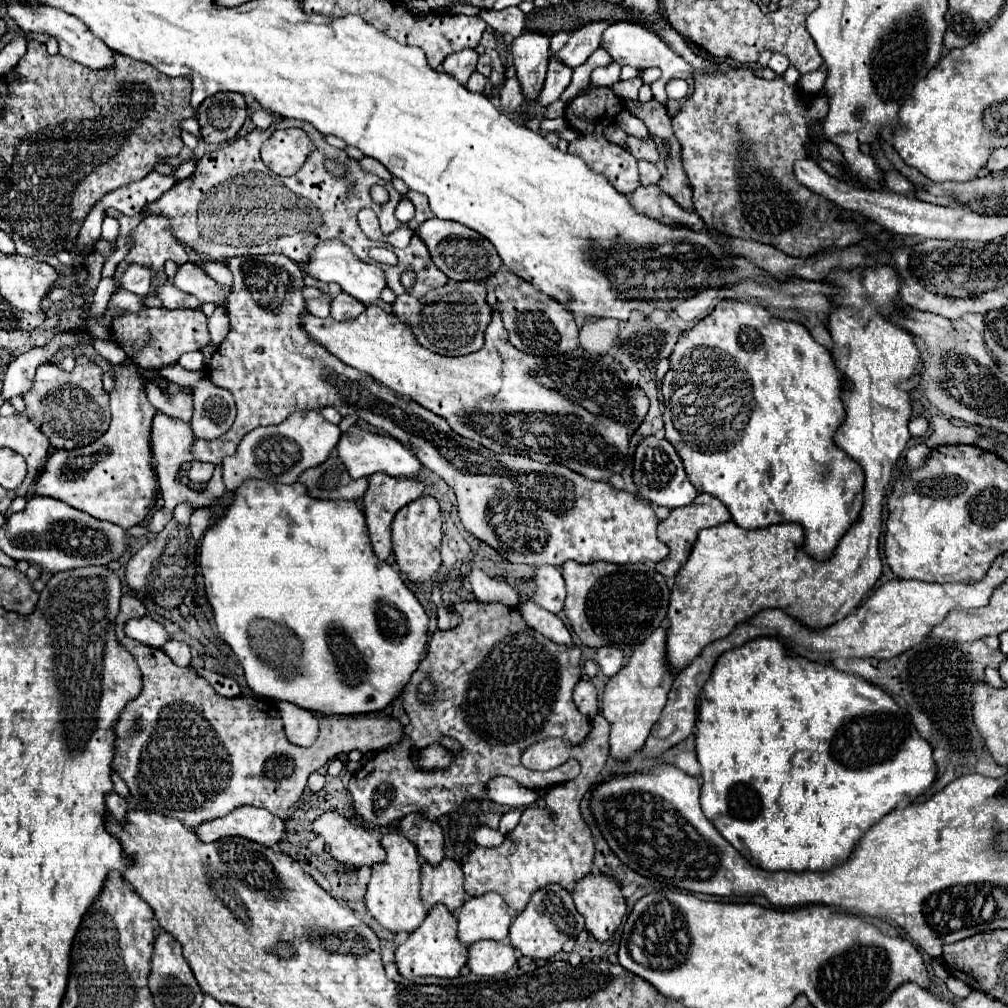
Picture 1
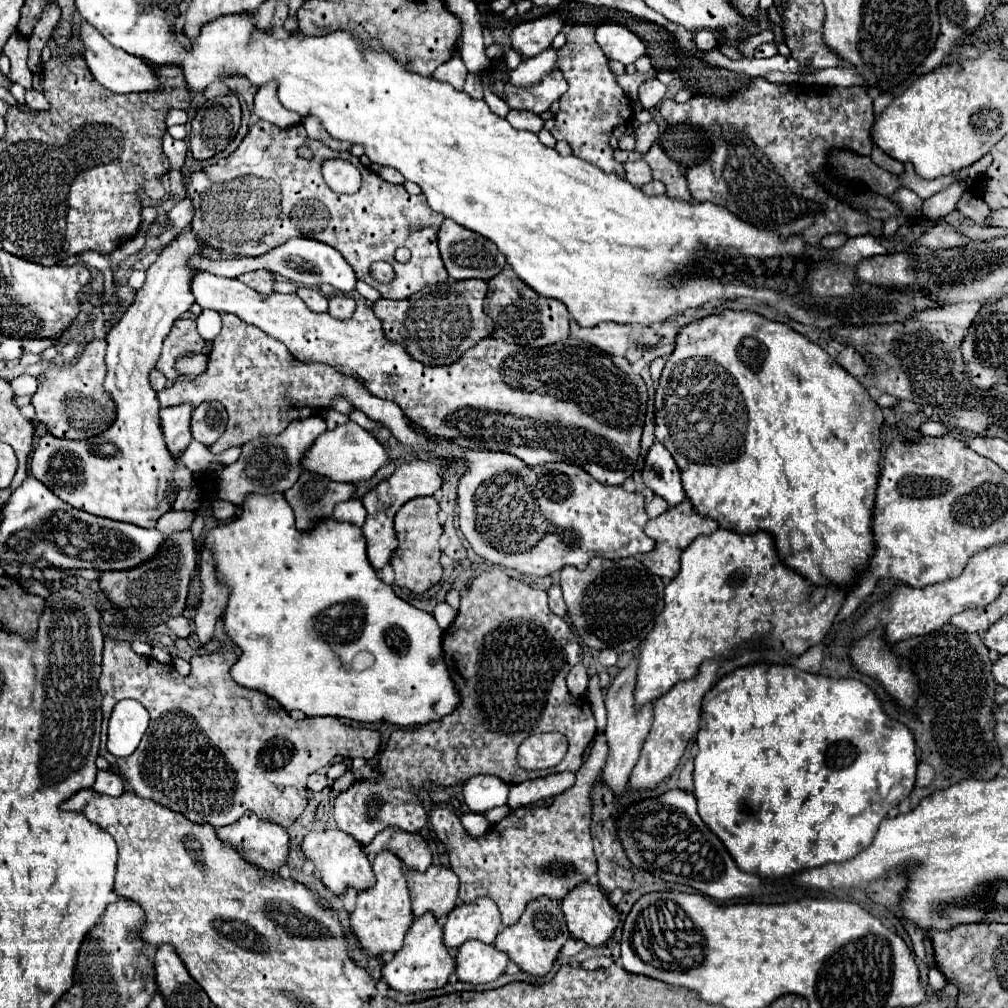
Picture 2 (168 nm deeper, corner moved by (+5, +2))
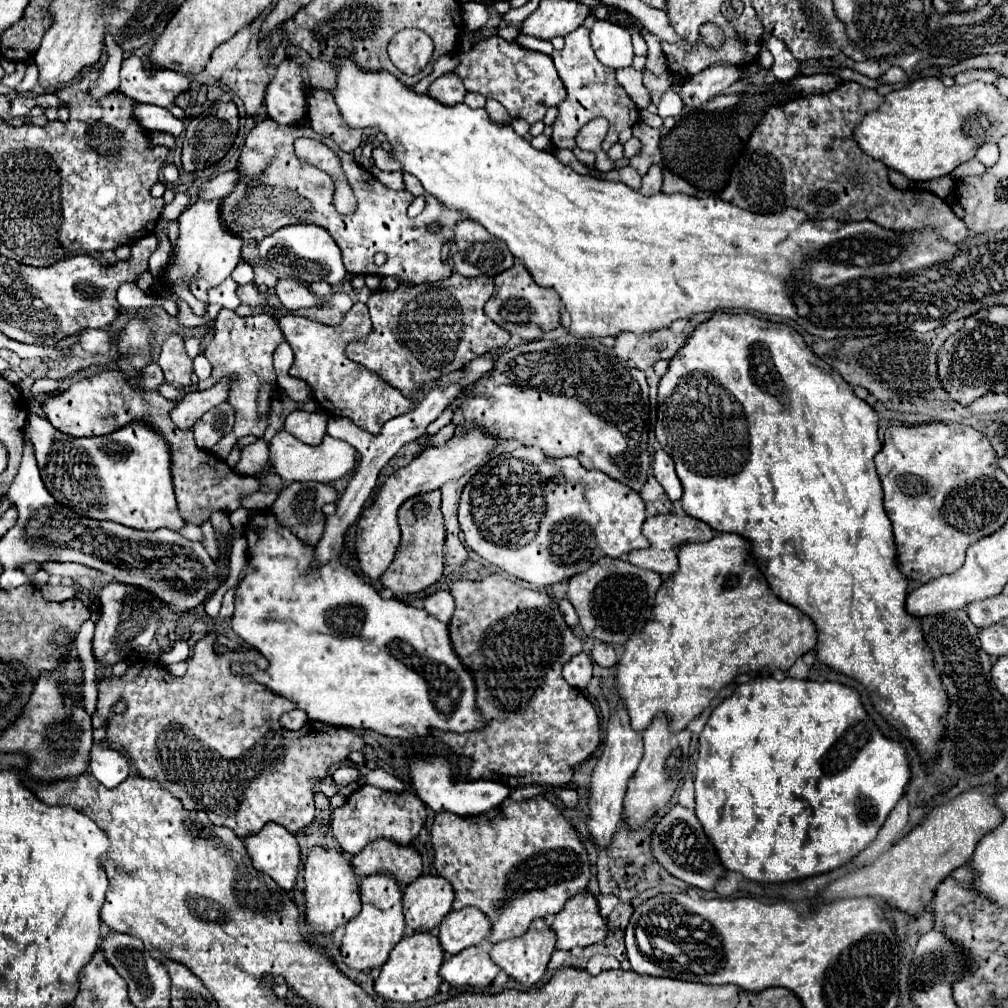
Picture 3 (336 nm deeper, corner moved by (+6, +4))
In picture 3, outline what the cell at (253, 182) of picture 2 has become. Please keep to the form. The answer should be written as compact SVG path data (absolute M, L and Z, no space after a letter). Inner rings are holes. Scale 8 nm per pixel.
M270 118L258 122L246 136L236 172L240 172L240 180L236 182L234 190L220 200L220 220L224 228L232 232L232 236L246 244L260 242L288 224L316 224L324 226L324 230L328 230L328 234L334 238L342 250L346 270L354 276L396 276L400 284L432 284L442 282L452 274L452 266L442 262L442 246L452 240L452 230L464 216L460 212L442 208L434 196L426 196L426 208L422 214L408 218L406 210L414 200L410 192L386 188L368 170L364 170L352 154L342 152L332 140L312 132L308 126L280 126ZM300 136L324 142L340 158L344 176L358 202L352 214L340 214L334 208L334 178L296 158L292 144ZM264 158L270 158L266 166ZM430 222L440 222L440 230L432 232L428 228ZM378 252L386 254L386 262L380 268L374 264L374 256Z

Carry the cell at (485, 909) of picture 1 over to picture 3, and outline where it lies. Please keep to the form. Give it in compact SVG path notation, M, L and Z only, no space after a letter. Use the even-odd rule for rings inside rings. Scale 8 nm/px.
M478 908L452 910L438 926L438 940L448 954L458 954L468 946L478 946L492 932L488 916Z

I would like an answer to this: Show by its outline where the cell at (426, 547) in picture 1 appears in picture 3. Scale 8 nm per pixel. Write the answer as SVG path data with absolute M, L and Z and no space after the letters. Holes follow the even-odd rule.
M440 490L408 498L398 510L398 524L402 530L402 542L392 564L380 580L384 588L392 590L394 594L414 594L438 582L444 572L444 522L440 512Z

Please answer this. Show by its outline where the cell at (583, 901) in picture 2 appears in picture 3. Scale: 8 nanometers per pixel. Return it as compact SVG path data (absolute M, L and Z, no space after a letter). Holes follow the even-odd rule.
M584 890L584 892L578 892L576 896L572 896L572 900L568 900L564 904L564 908L554 916L552 920L552 928L556 930L556 948L562 948L562 950L572 950L576 946L584 948L584 946L590 946L590 944L596 944L596 942L602 942L604 936L608 934L608 922L606 918L600 914L598 910L598 902L596 898Z

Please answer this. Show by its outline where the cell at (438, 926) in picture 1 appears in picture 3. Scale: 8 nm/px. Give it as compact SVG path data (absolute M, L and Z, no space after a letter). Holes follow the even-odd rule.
M414 932L410 936L404 936L390 952L388 962L382 966L382 972L374 982L374 990L384 1000L396 1002L428 1000L438 992L442 984L440 966L444 964L444 958L446 958L444 950L432 932Z

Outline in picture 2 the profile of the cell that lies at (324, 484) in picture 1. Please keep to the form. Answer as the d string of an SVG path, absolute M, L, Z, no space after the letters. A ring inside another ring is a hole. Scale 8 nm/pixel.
M301 472L299 480L283 496L295 512L295 526L301 532L313 530L313 526L331 516L335 504L353 496L353 484L333 482L319 474Z

